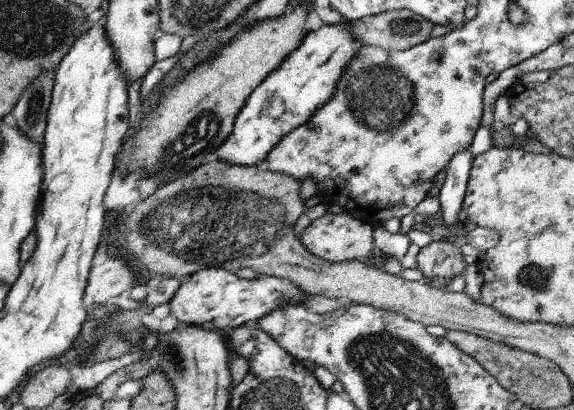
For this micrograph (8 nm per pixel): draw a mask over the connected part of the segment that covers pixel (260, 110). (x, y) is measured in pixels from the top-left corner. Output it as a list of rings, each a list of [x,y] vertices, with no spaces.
[[[348,22],[323,25],[311,31],[290,56],[251,94],[242,112],[236,117],[235,126],[223,145],[216,150],[220,160],[242,166],[262,166],[271,150],[292,130],[308,121],[335,97],[339,82],[351,62],[359,56],[360,36]]]

